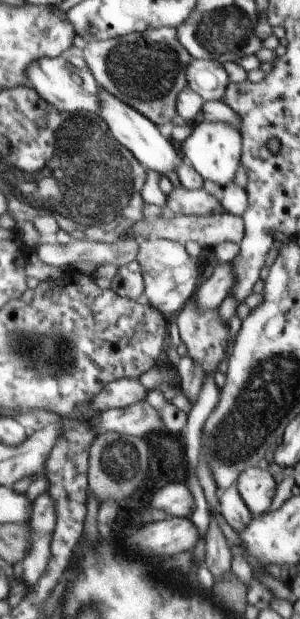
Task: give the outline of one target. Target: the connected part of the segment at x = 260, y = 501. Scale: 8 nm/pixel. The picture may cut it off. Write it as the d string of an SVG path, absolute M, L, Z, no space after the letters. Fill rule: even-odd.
M257 466L249 467L241 472L235 485L253 516L261 516L271 509L277 485L267 470L261 470Z

